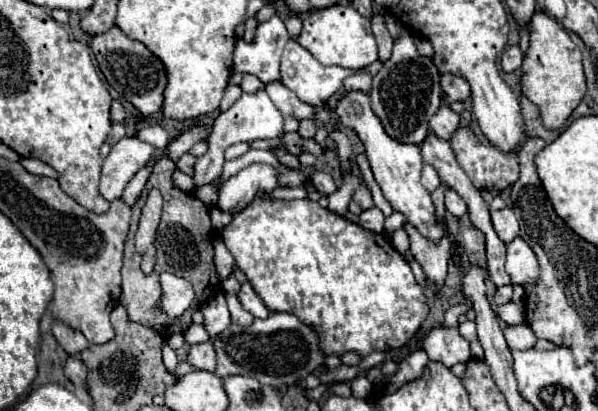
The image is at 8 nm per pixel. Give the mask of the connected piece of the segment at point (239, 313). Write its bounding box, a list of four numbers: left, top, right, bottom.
[226,295,254,325]

